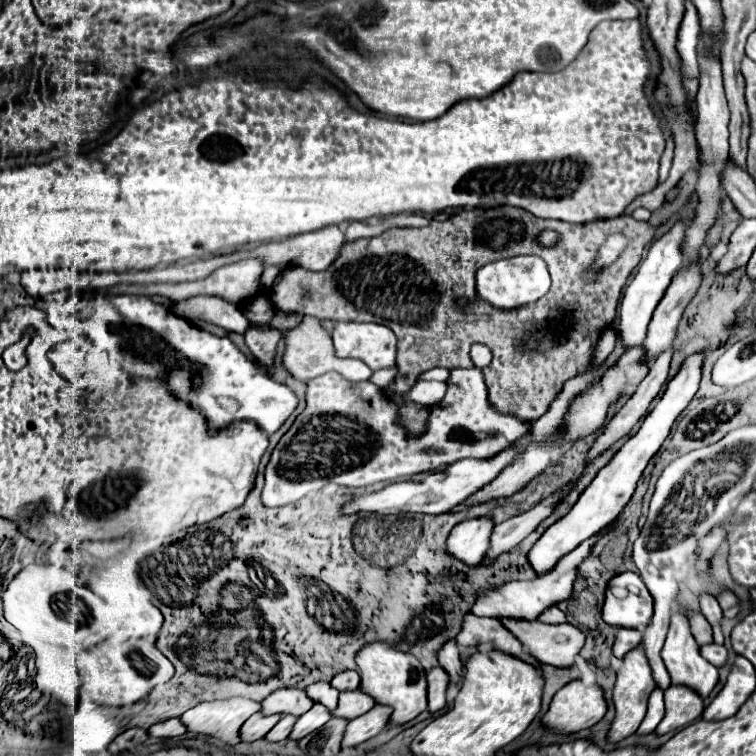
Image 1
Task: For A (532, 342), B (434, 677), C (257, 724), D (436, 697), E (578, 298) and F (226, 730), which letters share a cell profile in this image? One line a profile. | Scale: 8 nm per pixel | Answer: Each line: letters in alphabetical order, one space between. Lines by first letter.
A E
B D
C
F

